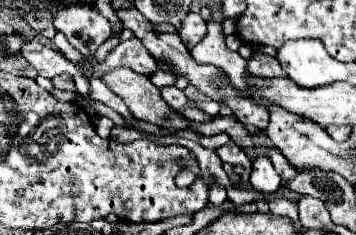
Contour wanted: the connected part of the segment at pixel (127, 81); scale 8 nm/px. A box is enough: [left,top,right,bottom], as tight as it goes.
[101,68,189,130]

